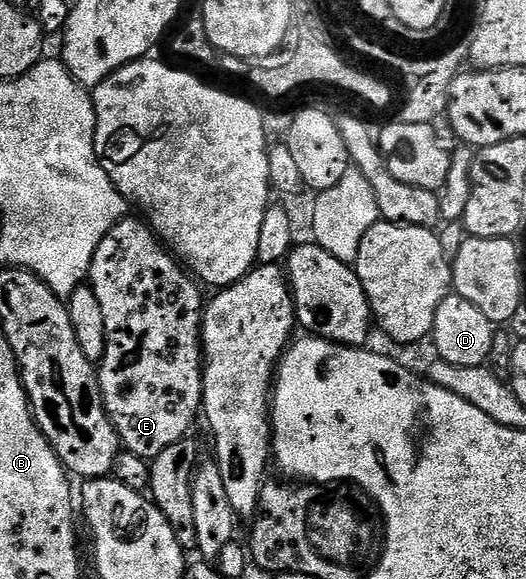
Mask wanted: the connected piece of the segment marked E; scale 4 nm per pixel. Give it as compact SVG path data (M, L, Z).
M120 219L111 229L111 233L107 233L103 241L99 241L99 249L95 249L87 283L93 288L95 297L103 308L105 355L99 364L97 380L101 386L105 411L113 420L113 428L117 430L117 437L121 440L124 450L151 461L159 453L163 453L163 449L186 438L193 422L202 414L203 298L201 299L200 291L202 288L190 278L186 268L166 250L149 223L138 219Z

